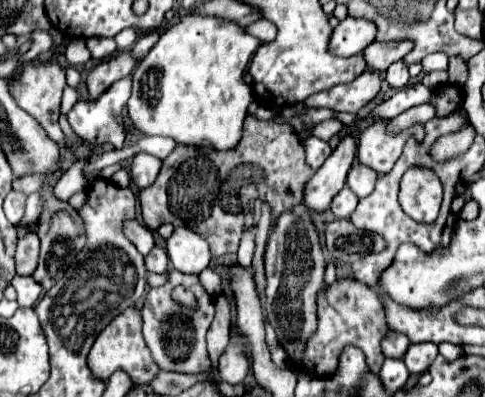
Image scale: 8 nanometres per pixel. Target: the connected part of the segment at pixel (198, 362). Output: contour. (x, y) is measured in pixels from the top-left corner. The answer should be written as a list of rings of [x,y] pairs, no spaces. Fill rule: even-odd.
[[[170,268],[166,274],[168,274],[166,284],[160,288],[150,288],[150,292],[146,294],[144,306],[140,310],[142,324],[144,324],[144,328],[142,328],[144,340],[152,352],[152,358],[160,366],[160,370],[182,372],[182,374],[210,374],[212,362],[210,362],[210,356],[206,350],[206,332],[214,320],[214,298],[204,290],[204,286],[200,284],[196,274],[182,274],[174,268]],[[176,286],[184,286],[194,292],[196,302],[198,302],[196,310],[188,310],[172,298],[172,290]],[[188,324],[192,324],[192,326],[188,326]],[[178,342],[184,342],[190,348],[190,352],[184,360],[174,360],[174,344],[178,346]]]

